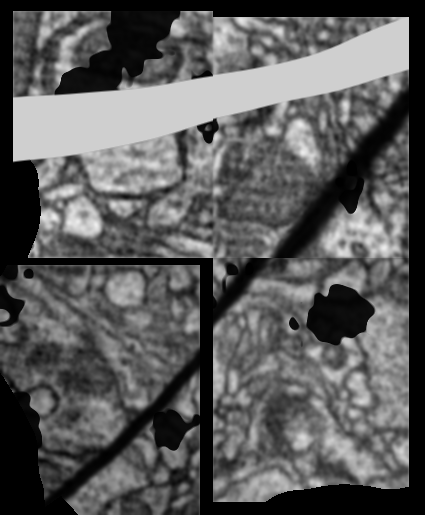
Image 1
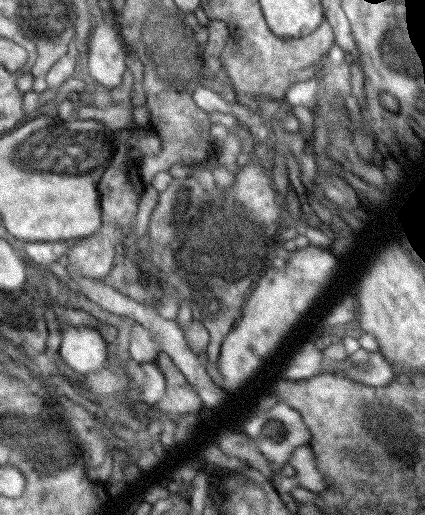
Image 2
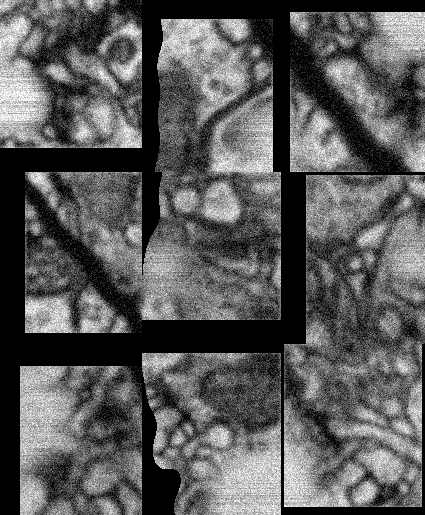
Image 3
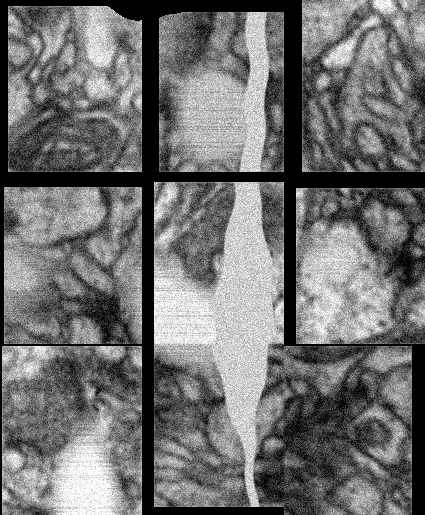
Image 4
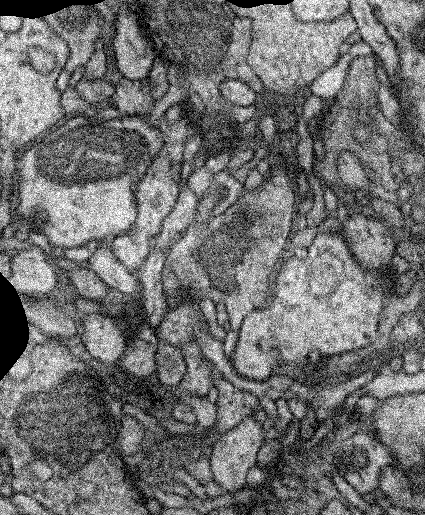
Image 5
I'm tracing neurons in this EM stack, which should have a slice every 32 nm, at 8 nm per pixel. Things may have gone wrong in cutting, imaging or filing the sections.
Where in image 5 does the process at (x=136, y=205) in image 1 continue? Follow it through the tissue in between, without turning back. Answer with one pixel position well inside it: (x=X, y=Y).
(x=80, y=255)

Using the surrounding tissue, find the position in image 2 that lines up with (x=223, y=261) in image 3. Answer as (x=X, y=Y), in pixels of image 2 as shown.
(x=9, y=330)

